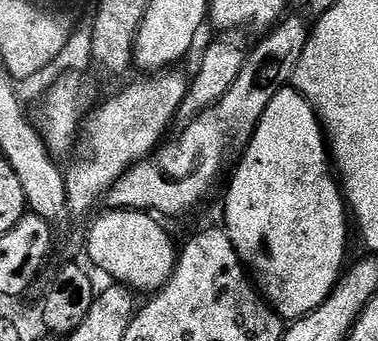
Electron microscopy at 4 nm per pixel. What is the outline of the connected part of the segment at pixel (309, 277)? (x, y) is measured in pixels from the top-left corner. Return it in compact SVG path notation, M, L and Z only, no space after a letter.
M285 88L267 105L246 145L224 198L223 229L227 230L264 301L281 319L304 318L331 296L346 269L344 257L348 254L350 211L330 165L326 135L314 107L296 89Z

